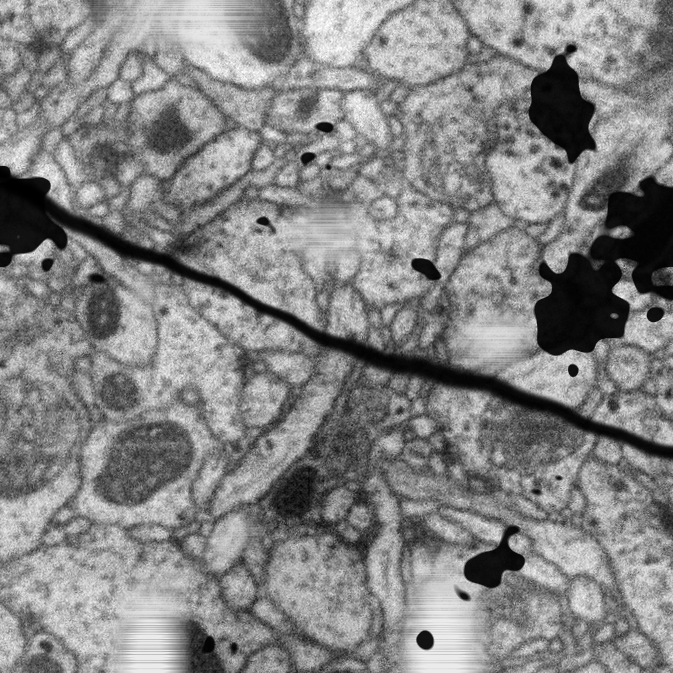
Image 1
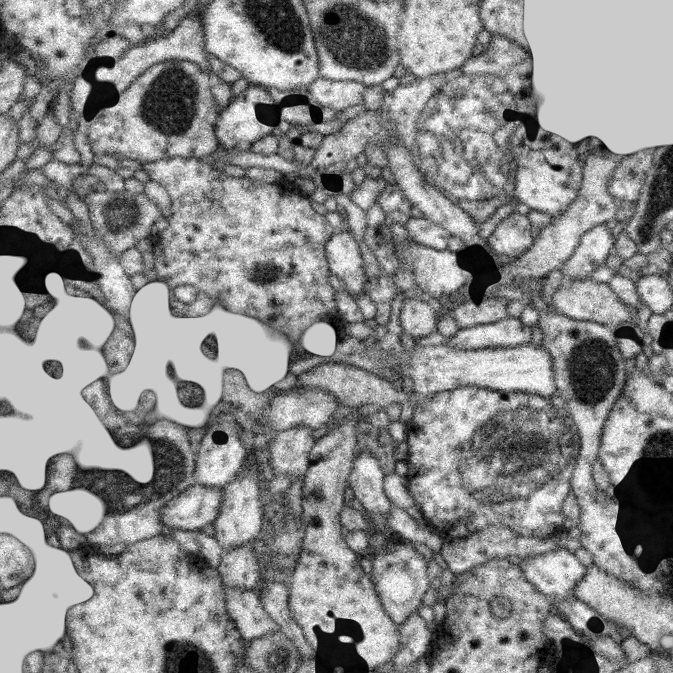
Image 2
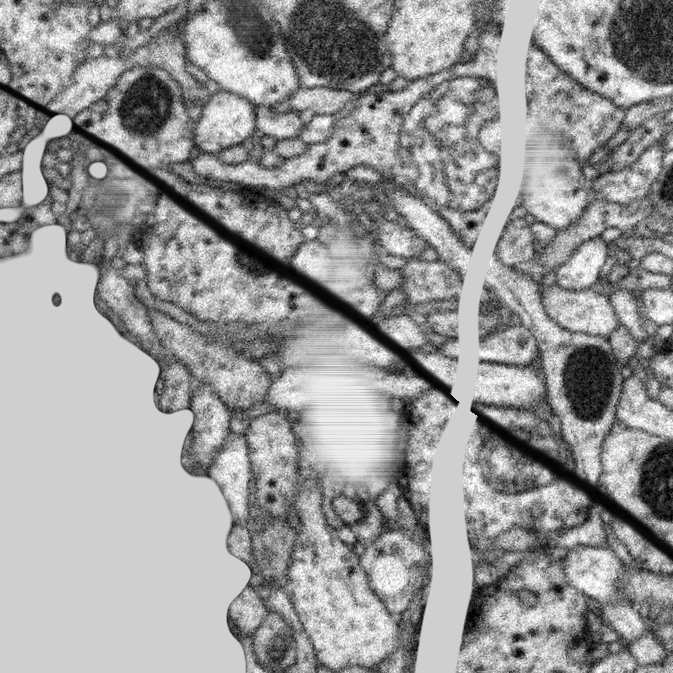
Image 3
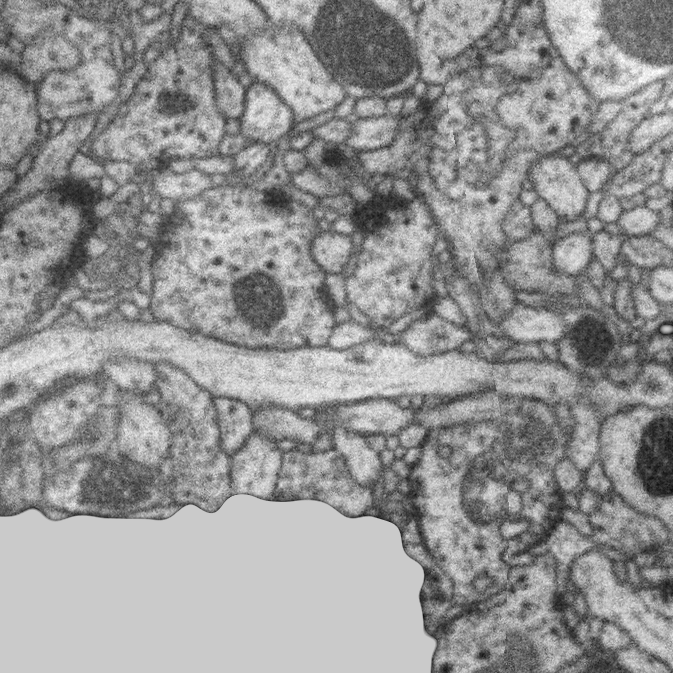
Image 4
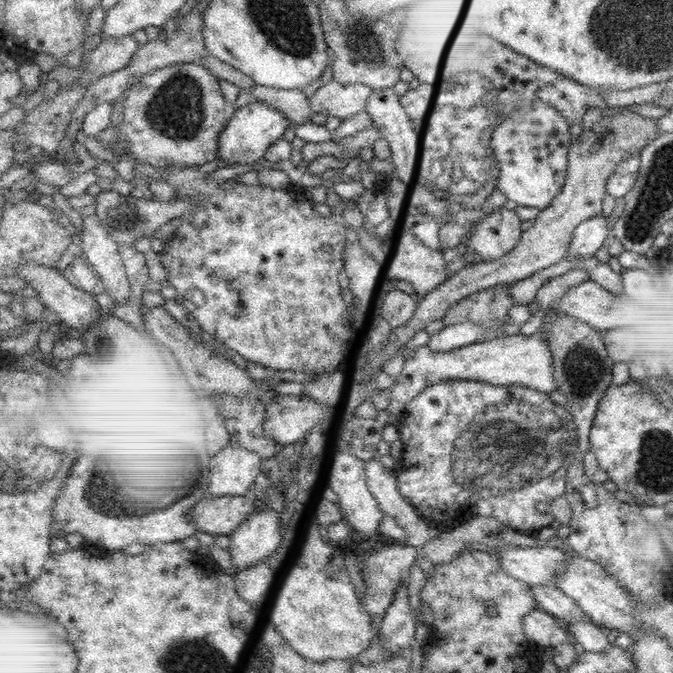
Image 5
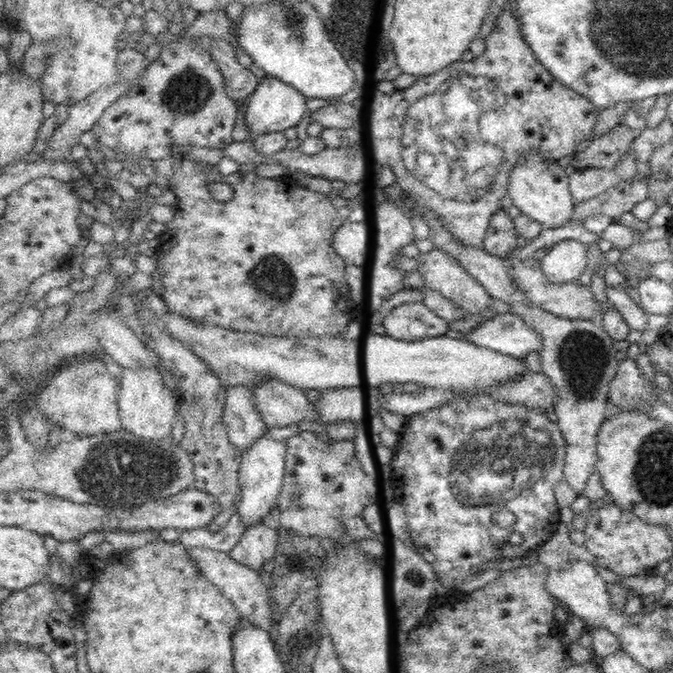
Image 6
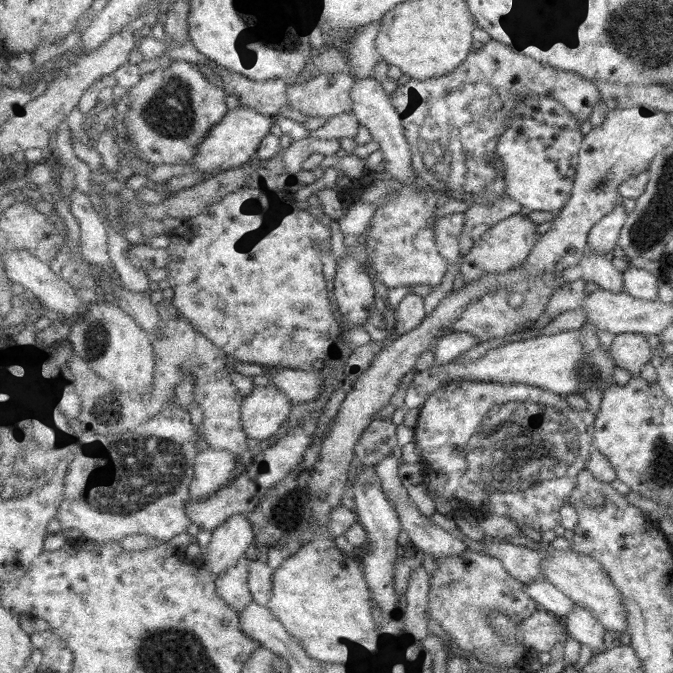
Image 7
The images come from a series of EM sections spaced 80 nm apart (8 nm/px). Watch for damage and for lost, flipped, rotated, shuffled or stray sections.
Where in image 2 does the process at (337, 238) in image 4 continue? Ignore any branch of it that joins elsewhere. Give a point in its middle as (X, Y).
(345, 259)

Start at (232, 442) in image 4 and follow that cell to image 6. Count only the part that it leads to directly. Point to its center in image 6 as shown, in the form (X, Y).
(244, 422)

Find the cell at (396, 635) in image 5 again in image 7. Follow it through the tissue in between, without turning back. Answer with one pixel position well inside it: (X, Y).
(416, 625)

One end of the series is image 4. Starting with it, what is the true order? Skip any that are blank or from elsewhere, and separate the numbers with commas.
4, 6, 3, 2, 5, 7, 1

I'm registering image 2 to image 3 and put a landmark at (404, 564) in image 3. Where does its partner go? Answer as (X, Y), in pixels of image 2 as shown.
(415, 574)

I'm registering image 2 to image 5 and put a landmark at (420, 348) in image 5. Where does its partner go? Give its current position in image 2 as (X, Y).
(431, 352)

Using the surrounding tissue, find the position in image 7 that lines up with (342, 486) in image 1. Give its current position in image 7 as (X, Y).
(335, 503)

